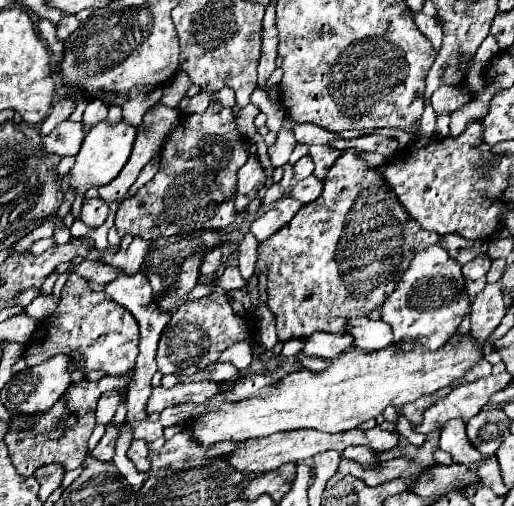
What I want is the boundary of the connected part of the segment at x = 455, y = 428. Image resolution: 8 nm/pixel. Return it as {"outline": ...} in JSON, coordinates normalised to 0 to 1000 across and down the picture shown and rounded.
{"outline":[[[885,826],[881,834],[870,834],[858,846],[854,885],[862,893],[874,893],[881,901],[881,913],[897,913],[897,917],[909,917],[909,921],[928,917],[932,909],[940,909],[940,901],[909,870],[905,834],[893,830],[893,826]]]}

